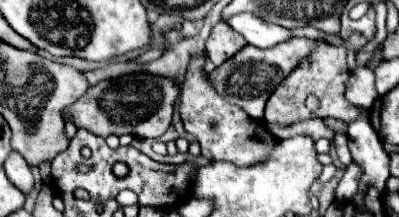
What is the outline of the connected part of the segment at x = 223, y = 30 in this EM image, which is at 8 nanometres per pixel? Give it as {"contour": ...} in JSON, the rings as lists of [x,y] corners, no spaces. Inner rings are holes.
{"contour":[[[220,21],[210,31],[210,37],[206,41],[206,55],[218,67],[226,59],[230,59],[236,51],[240,51],[244,45],[246,45],[244,37],[240,37],[224,21]]]}

